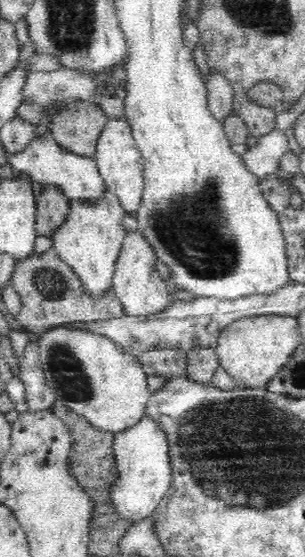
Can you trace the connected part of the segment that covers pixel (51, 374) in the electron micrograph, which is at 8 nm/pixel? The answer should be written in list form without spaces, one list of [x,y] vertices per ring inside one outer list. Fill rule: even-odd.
[[[53,326],[47,328],[35,339],[38,342],[38,362],[42,374],[47,385],[54,391],[56,399],[60,399],[76,413],[87,417],[95,426],[115,433],[125,426],[137,423],[137,420],[146,414],[146,403],[151,395],[147,391],[147,375],[139,365],[137,358],[121,351],[111,338],[99,332],[85,330],[85,328]]]

